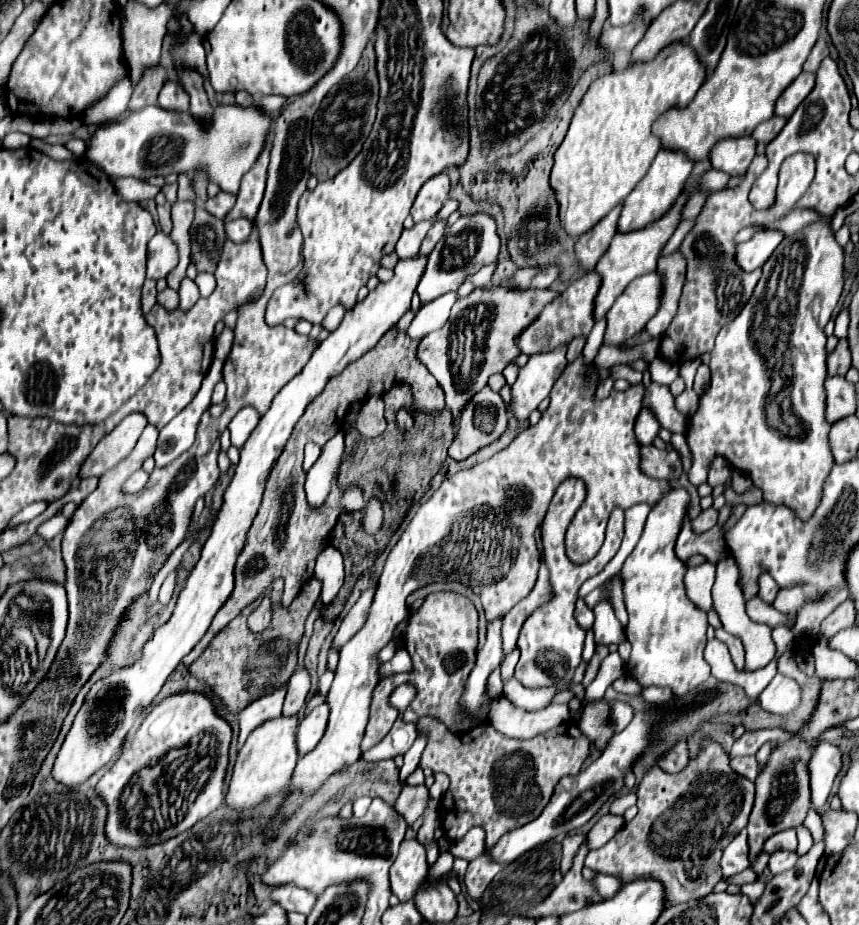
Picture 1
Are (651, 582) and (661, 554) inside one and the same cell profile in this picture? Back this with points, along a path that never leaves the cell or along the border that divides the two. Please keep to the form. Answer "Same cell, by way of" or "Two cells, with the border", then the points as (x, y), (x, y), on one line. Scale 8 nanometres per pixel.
Same cell, by way of (655, 568)

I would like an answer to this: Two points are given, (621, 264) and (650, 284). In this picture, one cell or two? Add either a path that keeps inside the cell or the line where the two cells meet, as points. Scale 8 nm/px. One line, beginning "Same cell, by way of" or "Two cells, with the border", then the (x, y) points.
Two cells, with the border (605, 319), (608, 310), (610, 310), (615, 301), (623, 295), (624, 290), (636, 278), (656, 271)

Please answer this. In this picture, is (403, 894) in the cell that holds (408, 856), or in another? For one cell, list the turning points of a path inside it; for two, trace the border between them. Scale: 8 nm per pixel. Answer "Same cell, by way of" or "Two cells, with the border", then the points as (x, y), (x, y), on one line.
Same cell, by way of (411, 869)

